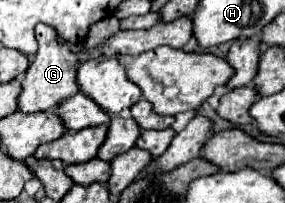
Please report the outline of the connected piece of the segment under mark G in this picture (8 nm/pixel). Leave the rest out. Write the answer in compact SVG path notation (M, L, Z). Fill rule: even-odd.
M37 24L35 28L35 38L37 38L37 44L39 44L39 50L35 54L35 58L31 60L27 72L25 72L25 78L21 82L23 90L19 94L19 100L17 100L17 110L19 112L45 112L45 110L57 110L57 106L73 96L79 86L75 82L75 76L77 76L77 52L79 52L79 46L71 46L71 44L63 44L59 42L55 30L51 26L45 26L45 24Z

